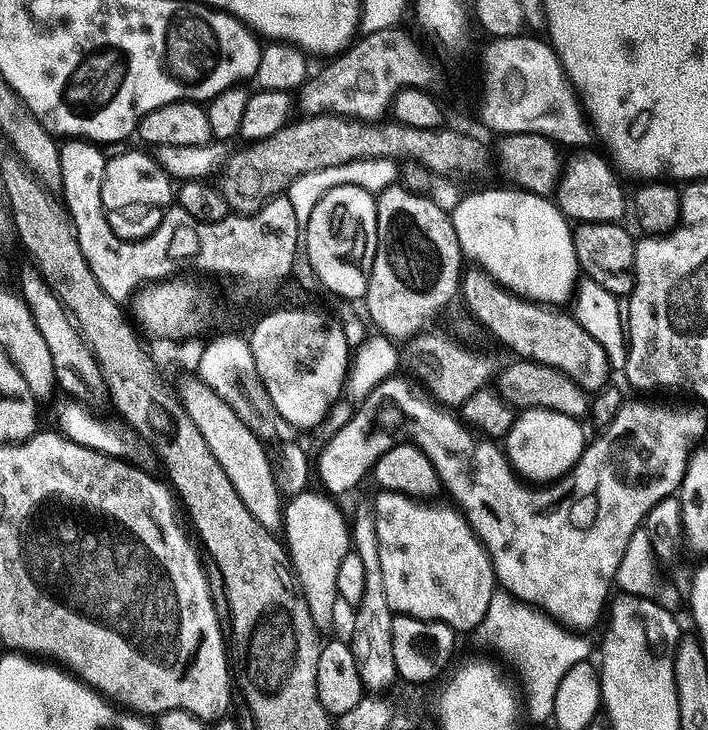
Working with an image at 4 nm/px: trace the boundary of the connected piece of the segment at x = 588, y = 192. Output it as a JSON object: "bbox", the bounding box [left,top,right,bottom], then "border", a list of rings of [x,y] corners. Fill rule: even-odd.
{"bbox":[556,150,630,223],"border":[[[582,150],[575,153],[571,161],[567,161],[556,193],[557,207],[572,222],[621,223],[630,208],[628,194],[622,188],[621,177],[615,167],[601,153],[598,155],[595,152]]]}

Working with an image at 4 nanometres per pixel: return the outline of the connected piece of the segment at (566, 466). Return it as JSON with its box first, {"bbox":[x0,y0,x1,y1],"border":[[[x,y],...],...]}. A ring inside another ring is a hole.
{"bbox":[506,406,586,486],"border":[[[532,406],[529,412],[520,412],[515,417],[512,429],[506,435],[506,455],[513,471],[520,478],[536,486],[550,485],[568,475],[584,454],[586,440],[576,436],[577,421],[560,413],[554,413],[543,406]]]}

